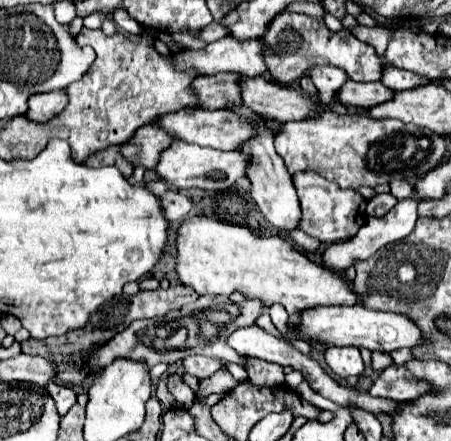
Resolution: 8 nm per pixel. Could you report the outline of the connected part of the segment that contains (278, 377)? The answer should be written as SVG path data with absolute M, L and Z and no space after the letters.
M247 356L245 370L247 382L253 386L281 386L285 380L283 368L279 364L271 364L253 356Z

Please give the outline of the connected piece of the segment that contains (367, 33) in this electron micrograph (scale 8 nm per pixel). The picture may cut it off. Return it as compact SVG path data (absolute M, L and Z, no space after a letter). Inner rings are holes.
M355 26L351 28L351 34L355 38L359 38L361 42L367 42L371 44L377 54L383 54L385 48L387 48L387 42L391 38L391 30L387 26L373 26L373 28L367 28L367 26Z

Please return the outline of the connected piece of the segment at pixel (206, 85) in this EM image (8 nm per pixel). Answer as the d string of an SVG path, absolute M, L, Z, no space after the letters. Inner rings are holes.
M213 74L193 80L193 92L207 110L225 110L243 106L239 76L237 74Z

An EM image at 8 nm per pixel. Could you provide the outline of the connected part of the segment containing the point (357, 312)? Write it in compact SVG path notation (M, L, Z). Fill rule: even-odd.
M361 302L355 306L319 306L305 310L301 314L301 324L295 328L295 332L325 342L329 346L357 346L379 352L393 352L399 348L415 348L425 344L419 326L405 314L373 310Z

